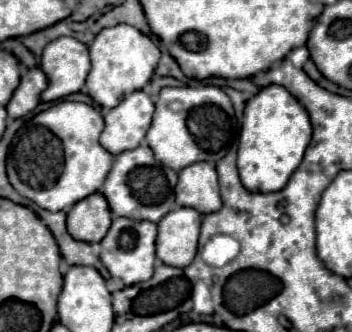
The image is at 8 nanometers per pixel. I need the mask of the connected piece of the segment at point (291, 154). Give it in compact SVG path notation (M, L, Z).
M265 86L245 106L237 168L241 182L251 192L281 190L295 168L301 164L305 148L311 142L311 122L305 108L283 88Z

